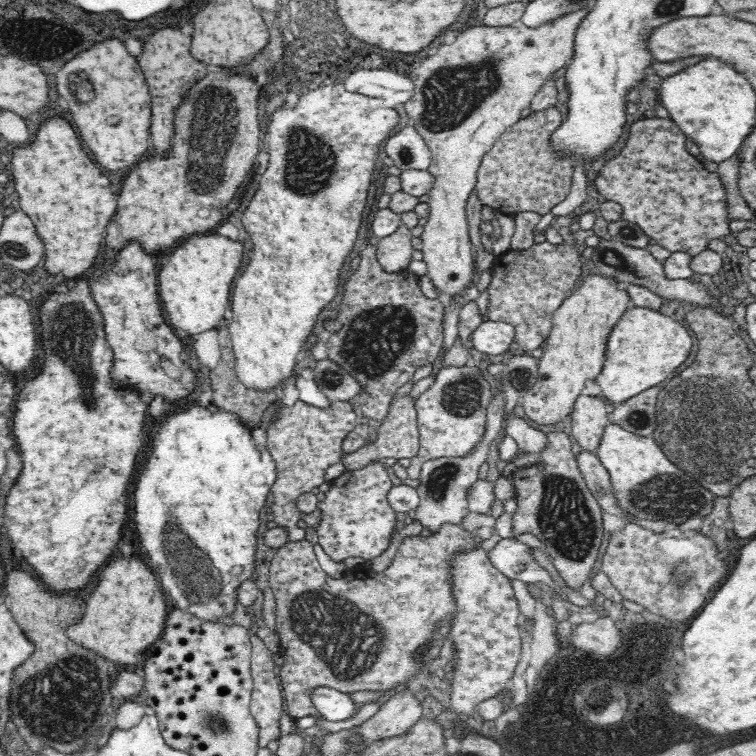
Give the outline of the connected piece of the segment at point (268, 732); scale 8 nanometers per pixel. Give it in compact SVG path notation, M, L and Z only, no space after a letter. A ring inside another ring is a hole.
M258 634L250 636L251 640L251 677L252 698L250 713L260 727L260 748L265 747L270 740L280 738L280 711L285 703L282 701L283 686L281 677L277 675L273 655Z

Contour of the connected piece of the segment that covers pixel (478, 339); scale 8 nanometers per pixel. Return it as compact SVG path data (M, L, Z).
M491 320L482 321L471 334L471 342L476 350L484 354L502 354L512 344L515 327L511 324Z

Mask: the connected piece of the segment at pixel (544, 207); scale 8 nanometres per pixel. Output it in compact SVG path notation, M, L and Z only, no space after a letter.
M552 106L532 111L530 116L521 118L500 135L478 168L475 193L483 206L511 216L524 211L544 215L568 196L576 155L556 151L552 145L552 134L562 122L562 115Z

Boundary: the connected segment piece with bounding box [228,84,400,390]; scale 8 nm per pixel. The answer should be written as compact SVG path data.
M330 84L330 86L320 86L316 90L308 90L304 94L300 94L298 102L294 106L284 104L282 108L278 108L269 120L268 126L268 166L264 170L264 174L260 176L260 186L254 194L254 198L248 202L245 210L242 212L240 222L248 232L248 238L252 242L252 250L248 256L248 264L244 266L244 270L240 272L240 276L236 276L232 285L232 302L231 311L232 321L229 322L229 337L232 341L232 348L235 354L235 371L238 379L246 385L246 387L266 390L276 385L280 385L280 380L288 378L292 374L292 368L296 364L296 358L302 355L300 346L308 340L312 326L316 322L316 316L322 310L322 306L334 298L336 294L336 286L338 286L338 273L343 265L344 258L347 258L356 242L356 234L360 228L360 216L364 210L364 203L368 198L368 188L372 182L372 172L374 172L374 164L378 156L378 148L394 130L394 126L398 124L398 114L389 106L385 106L379 98L370 98L362 96L362 94L352 94L348 90L344 90L342 84Z

